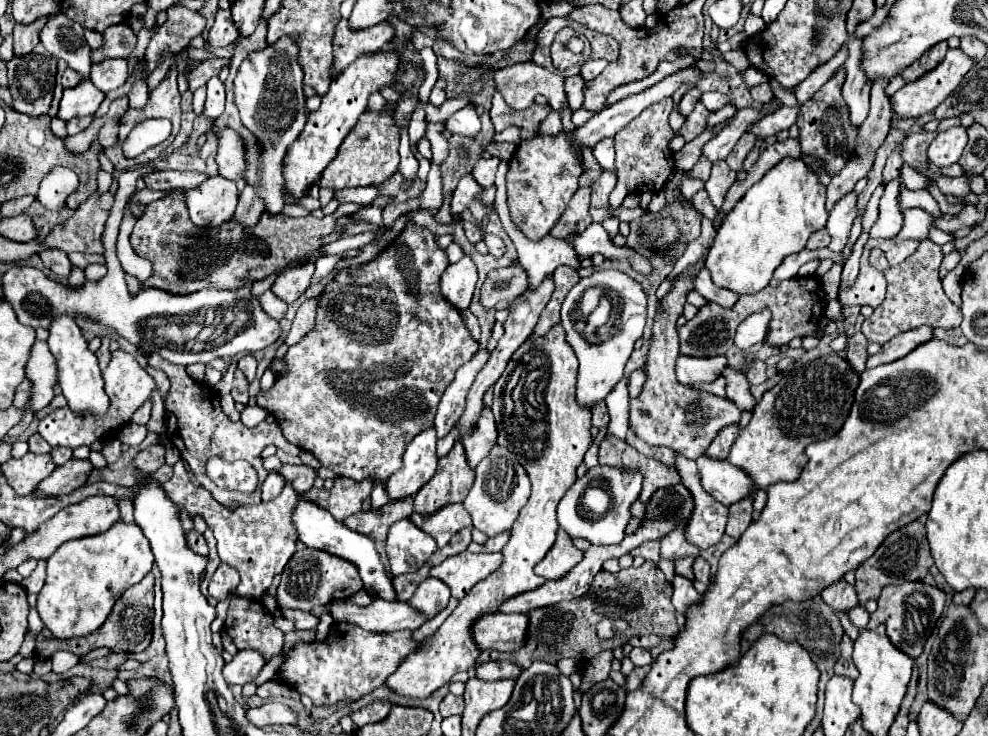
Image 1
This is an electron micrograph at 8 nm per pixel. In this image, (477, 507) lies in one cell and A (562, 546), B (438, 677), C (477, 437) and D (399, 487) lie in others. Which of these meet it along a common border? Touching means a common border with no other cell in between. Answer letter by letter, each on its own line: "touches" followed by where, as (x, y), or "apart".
A: apart
B: touches (527, 475)
C: touches (485, 456)
D: apart

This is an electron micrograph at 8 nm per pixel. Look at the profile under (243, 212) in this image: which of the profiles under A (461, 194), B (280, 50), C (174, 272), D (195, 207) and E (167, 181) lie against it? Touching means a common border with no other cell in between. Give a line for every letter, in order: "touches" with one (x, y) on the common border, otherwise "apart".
A: apart
B: touches (259, 198)
C: touches (244, 225)
D: touches (236, 206)
E: apart

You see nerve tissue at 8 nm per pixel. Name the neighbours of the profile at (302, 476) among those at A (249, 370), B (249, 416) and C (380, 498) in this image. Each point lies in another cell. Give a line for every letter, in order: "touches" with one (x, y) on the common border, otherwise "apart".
A: apart
B: apart
C: apart

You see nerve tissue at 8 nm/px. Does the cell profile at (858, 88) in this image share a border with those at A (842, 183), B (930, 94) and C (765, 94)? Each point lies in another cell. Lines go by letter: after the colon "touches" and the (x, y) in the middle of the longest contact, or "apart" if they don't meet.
A: touches (868, 107)
B: apart
C: apart

